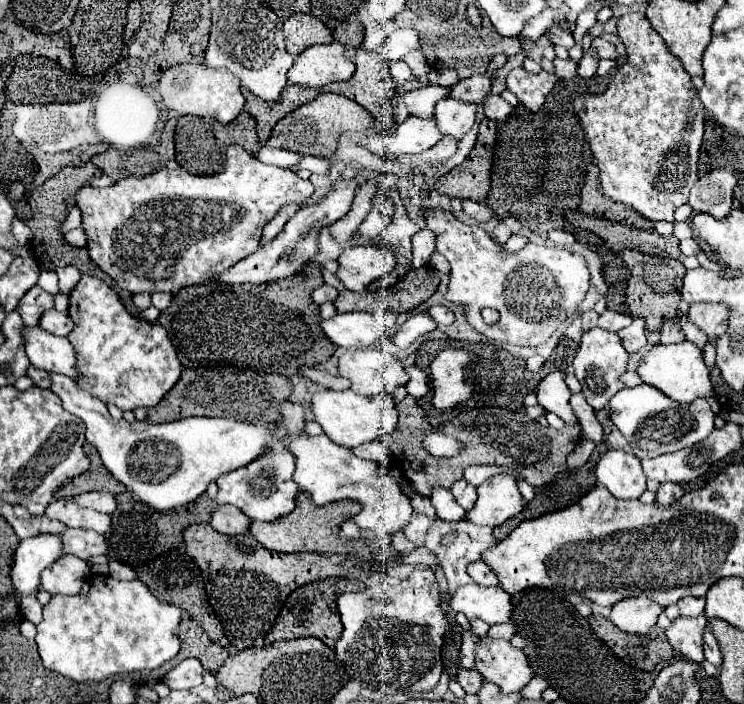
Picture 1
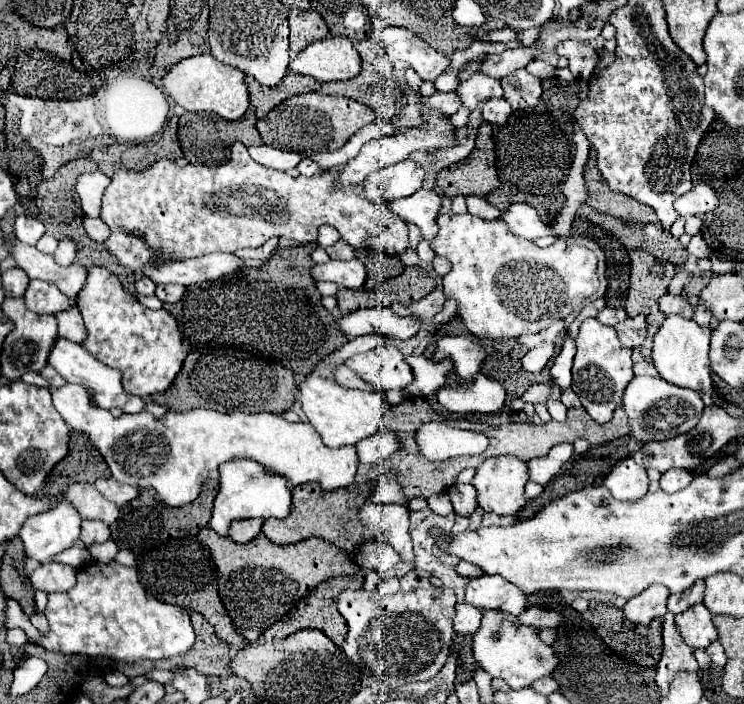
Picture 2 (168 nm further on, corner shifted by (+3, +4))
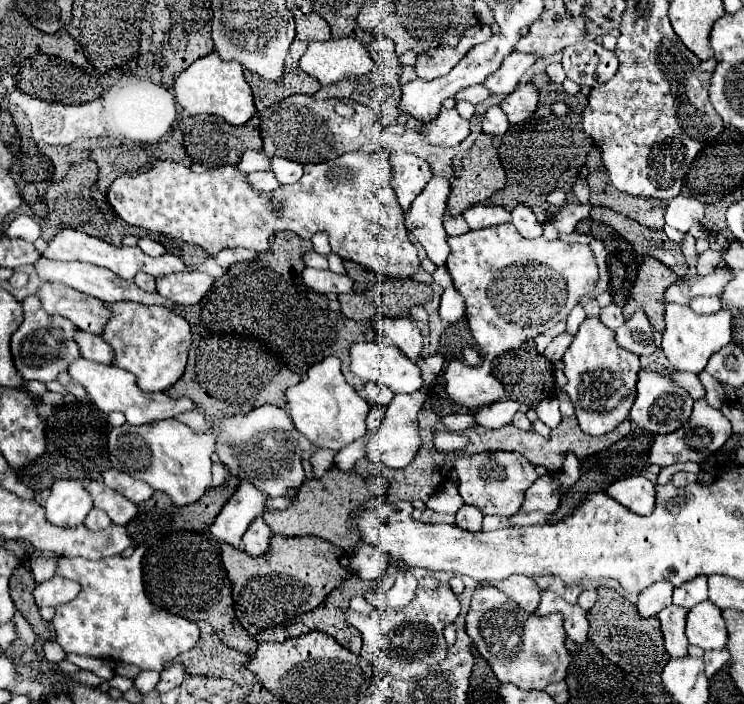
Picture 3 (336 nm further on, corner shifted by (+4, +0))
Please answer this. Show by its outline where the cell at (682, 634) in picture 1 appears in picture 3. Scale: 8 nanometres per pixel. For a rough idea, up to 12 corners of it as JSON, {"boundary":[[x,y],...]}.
{"boundary":[[709,600],[687,614],[687,638],[703,650],[725,648],[721,610]]}

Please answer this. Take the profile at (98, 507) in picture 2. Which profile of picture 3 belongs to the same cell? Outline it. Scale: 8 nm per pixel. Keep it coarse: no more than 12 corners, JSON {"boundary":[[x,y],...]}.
{"boundary":[[95,480],[87,484],[93,506],[115,524],[127,524],[137,504]]}

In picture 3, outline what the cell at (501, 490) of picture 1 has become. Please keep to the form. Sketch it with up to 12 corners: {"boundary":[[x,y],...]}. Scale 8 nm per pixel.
{"boundary":[[517,452],[455,462],[459,494],[483,514],[519,512],[535,466]]}

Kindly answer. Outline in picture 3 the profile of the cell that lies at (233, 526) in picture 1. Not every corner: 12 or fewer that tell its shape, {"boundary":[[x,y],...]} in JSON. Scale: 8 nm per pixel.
{"boundary":[[263,518],[253,520],[243,534],[245,552],[265,554],[271,530]]}

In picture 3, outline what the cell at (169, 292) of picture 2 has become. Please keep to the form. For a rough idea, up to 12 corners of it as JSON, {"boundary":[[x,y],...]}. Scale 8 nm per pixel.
{"boundary":[[203,272],[161,278],[157,292],[175,304],[197,304],[213,278]]}

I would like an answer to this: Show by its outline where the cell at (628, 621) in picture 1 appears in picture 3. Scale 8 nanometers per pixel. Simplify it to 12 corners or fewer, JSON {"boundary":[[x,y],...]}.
{"boundary":[[669,582],[647,586],[637,600],[641,618],[657,616],[671,604]]}

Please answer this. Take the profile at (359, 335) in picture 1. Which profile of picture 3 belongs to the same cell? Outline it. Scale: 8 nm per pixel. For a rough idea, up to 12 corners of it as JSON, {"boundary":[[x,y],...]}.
{"boundary":[[409,318],[373,322],[407,358],[417,362],[423,336]]}

